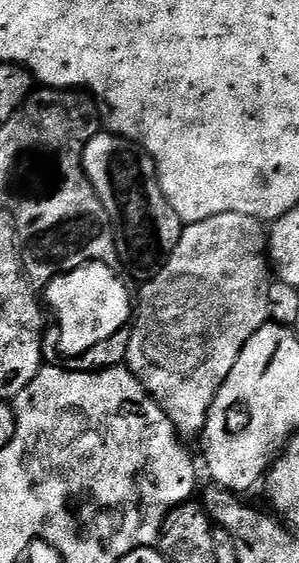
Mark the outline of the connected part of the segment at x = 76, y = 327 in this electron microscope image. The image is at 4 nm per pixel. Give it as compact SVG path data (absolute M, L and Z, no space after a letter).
M87 262L77 266L72 272L62 273L49 280L46 293L48 301L56 315L60 329L60 349L68 357L86 354L94 347L114 336L132 317L132 295L130 297L125 283L105 262Z

